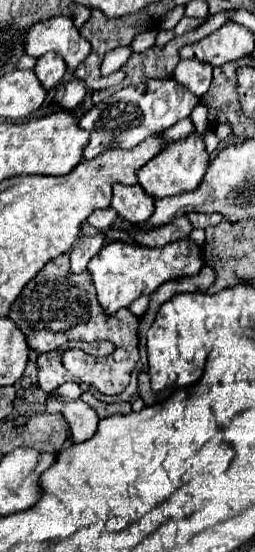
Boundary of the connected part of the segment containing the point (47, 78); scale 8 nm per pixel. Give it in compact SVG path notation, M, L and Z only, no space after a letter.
M45 53L37 59L33 71L39 77L39 83L49 91L51 87L55 87L65 77L67 67L65 67L63 57L59 57L57 53Z

